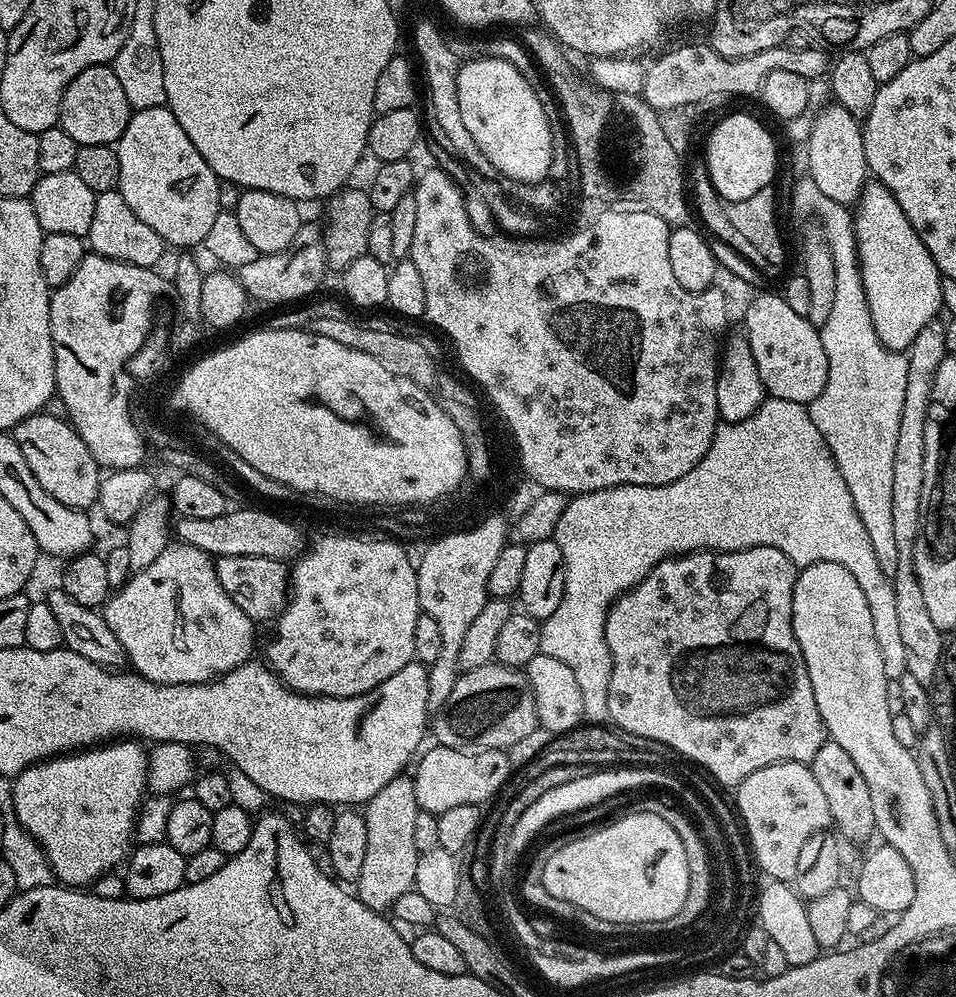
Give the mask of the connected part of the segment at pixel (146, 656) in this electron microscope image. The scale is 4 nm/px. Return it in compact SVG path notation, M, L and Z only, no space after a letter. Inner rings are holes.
M169 543L168 548L162 550L162 554L158 554L158 558L154 558L154 562L150 562L150 566L146 566L146 570L135 573L128 583L109 599L102 609L102 615L105 622L110 626L110 630L114 630L118 642L122 642L127 663L139 675L145 676L147 680L155 684L206 684L209 680L215 680L227 674L230 670L234 670L239 664L245 663L251 657L248 655L252 652L254 621L246 614L242 614L242 610L238 610L238 606L234 606L230 594L226 594L226 590L222 588L222 582L218 582L213 557L189 544Z

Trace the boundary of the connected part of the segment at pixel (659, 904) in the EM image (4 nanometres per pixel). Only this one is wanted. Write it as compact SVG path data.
M629 811L627 815L597 832L588 832L577 840L569 839L546 864L542 882L554 898L562 898L562 902L570 902L570 906L578 906L586 910L586 914L594 914L594 918L621 926L662 923L677 914L682 902L686 902L686 890L690 886L686 850L682 850L678 830L674 830L670 822L658 818L658 814Z

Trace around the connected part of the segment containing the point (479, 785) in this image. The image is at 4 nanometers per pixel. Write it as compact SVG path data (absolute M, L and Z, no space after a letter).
M432 746L432 749L426 752L419 757L420 765L418 760L415 765L416 772L414 771L417 806L422 812L439 814L451 810L453 806L487 805L487 800L491 796L495 797L508 782L510 767L508 768L509 753L507 751Z

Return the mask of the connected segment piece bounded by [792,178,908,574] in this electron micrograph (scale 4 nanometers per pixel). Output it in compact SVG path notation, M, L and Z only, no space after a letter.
M800 178L792 193L792 212L820 216L824 227L822 239L828 245L830 258L834 258L834 307L830 309L830 318L819 329L828 359L828 377L822 394L807 405L807 410L842 478L846 478L854 510L858 510L858 518L866 526L870 546L874 546L882 570L890 574L898 558L892 520L894 445L898 443L898 422L906 398L908 357L903 352L890 351L874 330L860 277L856 233L852 231L849 209L826 198L812 180Z

